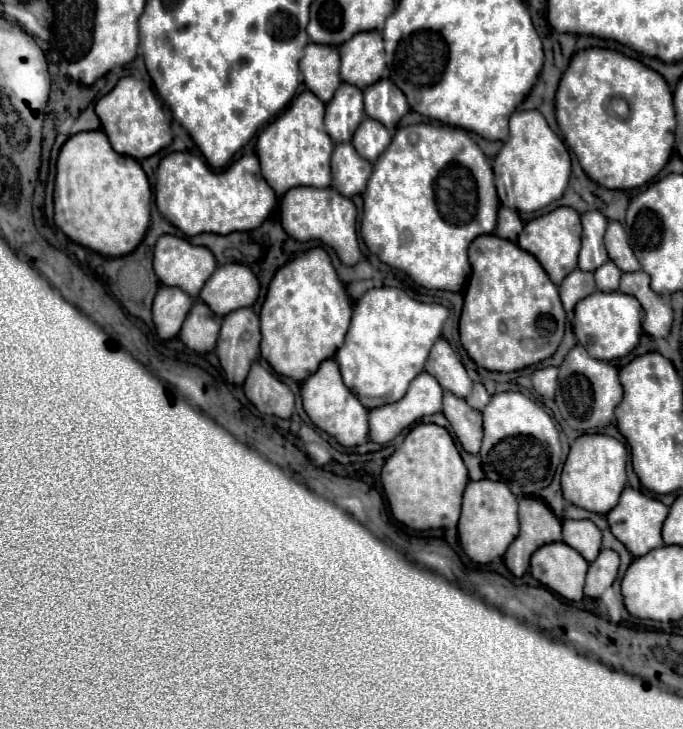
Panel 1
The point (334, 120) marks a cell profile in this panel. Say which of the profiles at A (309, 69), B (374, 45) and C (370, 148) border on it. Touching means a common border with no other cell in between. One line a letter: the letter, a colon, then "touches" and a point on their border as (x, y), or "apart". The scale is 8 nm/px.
A: touches (334, 93)
B: touches (353, 83)
C: touches (357, 127)

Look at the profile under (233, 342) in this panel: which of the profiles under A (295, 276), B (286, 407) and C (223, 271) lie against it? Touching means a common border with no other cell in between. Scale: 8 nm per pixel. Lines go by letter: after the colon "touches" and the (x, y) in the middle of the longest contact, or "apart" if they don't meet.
A: touches (260, 335)
B: touches (249, 371)
C: touches (236, 310)

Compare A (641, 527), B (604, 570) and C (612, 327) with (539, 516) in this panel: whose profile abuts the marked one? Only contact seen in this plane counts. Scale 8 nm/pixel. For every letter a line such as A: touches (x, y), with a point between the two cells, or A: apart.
A: apart
B: apart
C: apart

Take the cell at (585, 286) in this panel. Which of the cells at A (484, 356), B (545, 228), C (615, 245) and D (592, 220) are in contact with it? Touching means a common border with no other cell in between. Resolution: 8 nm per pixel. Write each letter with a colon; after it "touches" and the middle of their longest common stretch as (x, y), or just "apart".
A: touches (561, 302)
B: touches (566, 276)
C: apart
D: touches (584, 270)

